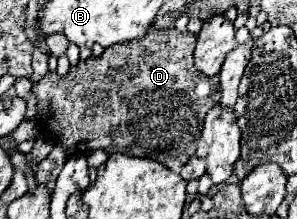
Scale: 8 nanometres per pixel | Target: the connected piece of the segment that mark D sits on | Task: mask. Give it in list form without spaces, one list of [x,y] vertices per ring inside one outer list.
[[[174,25],[166,27],[166,29],[158,29],[158,27],[150,27],[148,33],[138,39],[138,41],[130,41],[130,43],[120,43],[120,45],[112,45],[108,49],[104,49],[104,53],[100,57],[88,57],[86,61],[80,61],[76,67],[70,67],[70,73],[60,77],[56,71],[48,71],[48,75],[42,81],[36,81],[32,85],[32,95],[36,97],[36,125],[38,129],[44,133],[44,137],[48,137],[54,145],[60,145],[66,149],[66,155],[84,155],[88,157],[92,151],[102,149],[104,153],[124,153],[124,155],[134,155],[134,157],[148,157],[154,159],[166,167],[170,167],[172,171],[180,173],[182,165],[194,155],[196,151],[196,143],[204,125],[204,117],[208,113],[210,107],[214,107],[220,101],[220,77],[208,77],[208,75],[200,75],[200,71],[196,71],[194,67],[194,45],[196,45],[196,35],[192,35],[190,31],[178,31]]]

